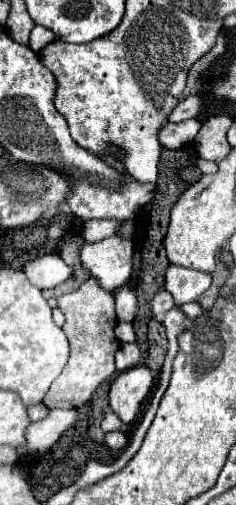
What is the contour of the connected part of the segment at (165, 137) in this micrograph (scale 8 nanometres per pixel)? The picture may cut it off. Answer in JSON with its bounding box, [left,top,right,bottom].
[160,120,202,150]

